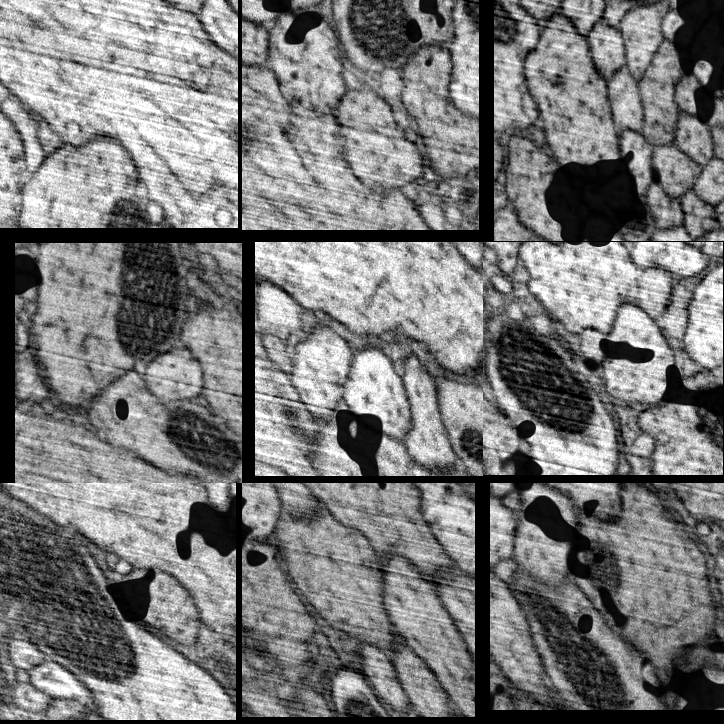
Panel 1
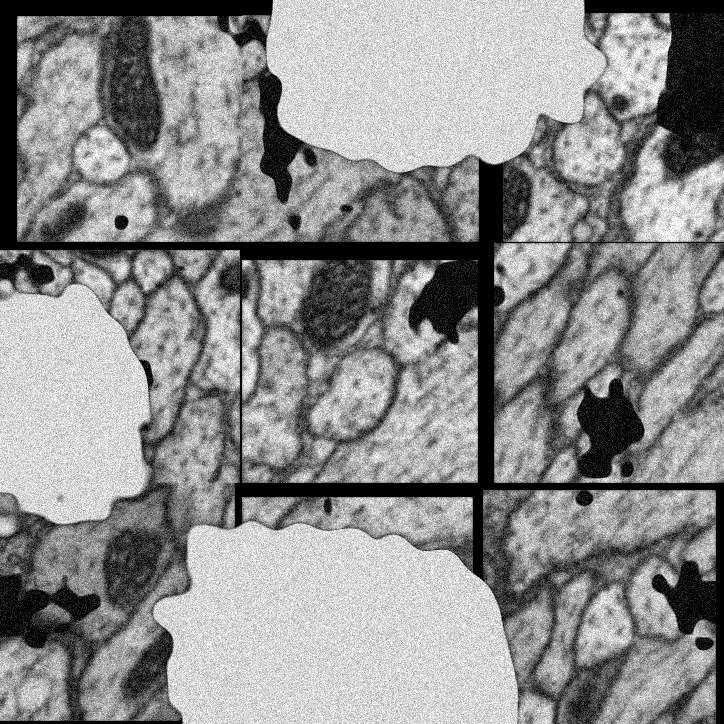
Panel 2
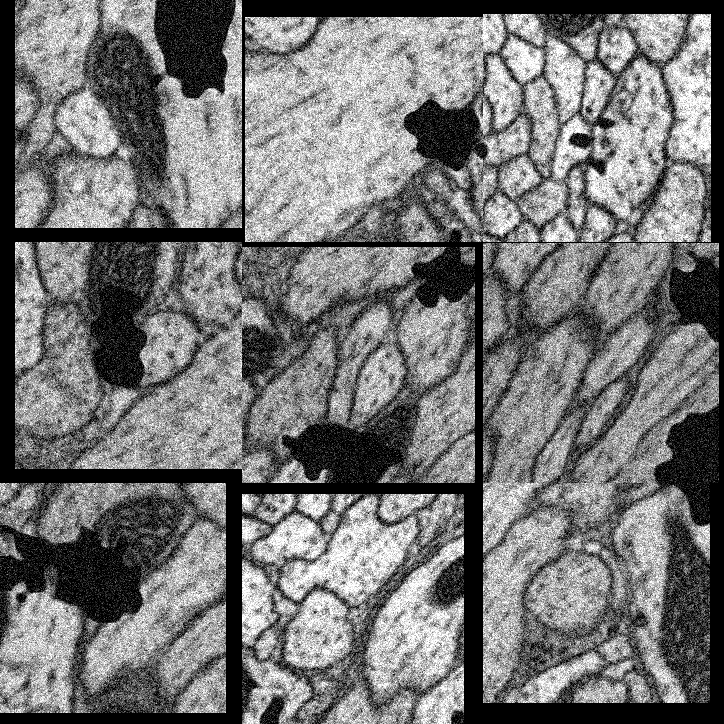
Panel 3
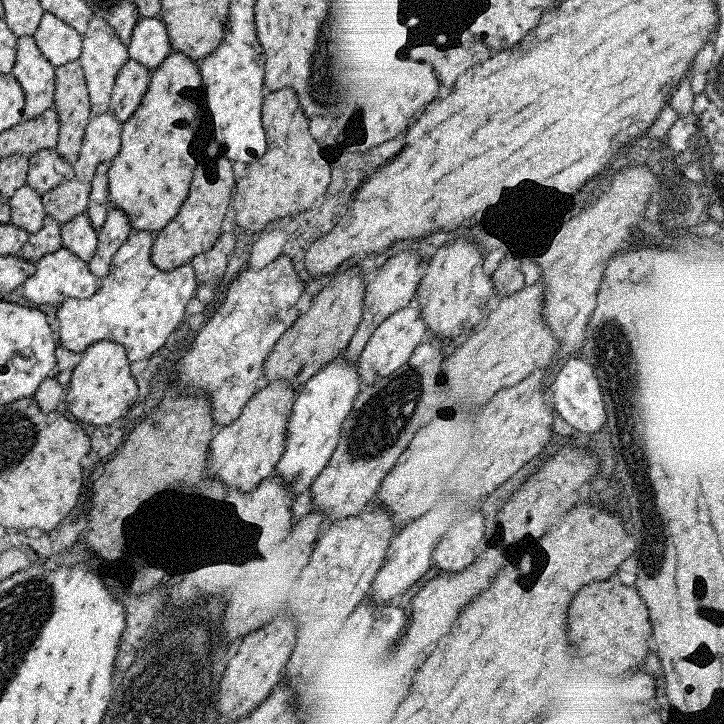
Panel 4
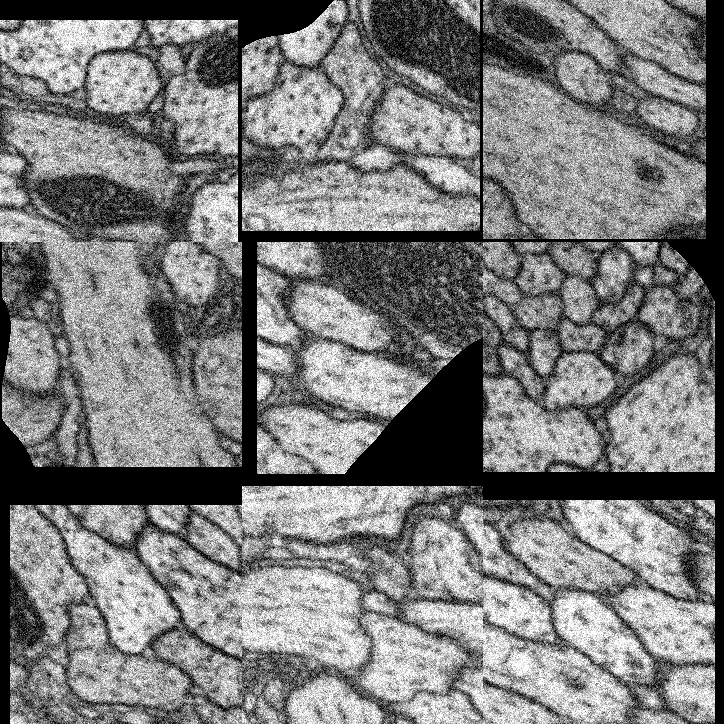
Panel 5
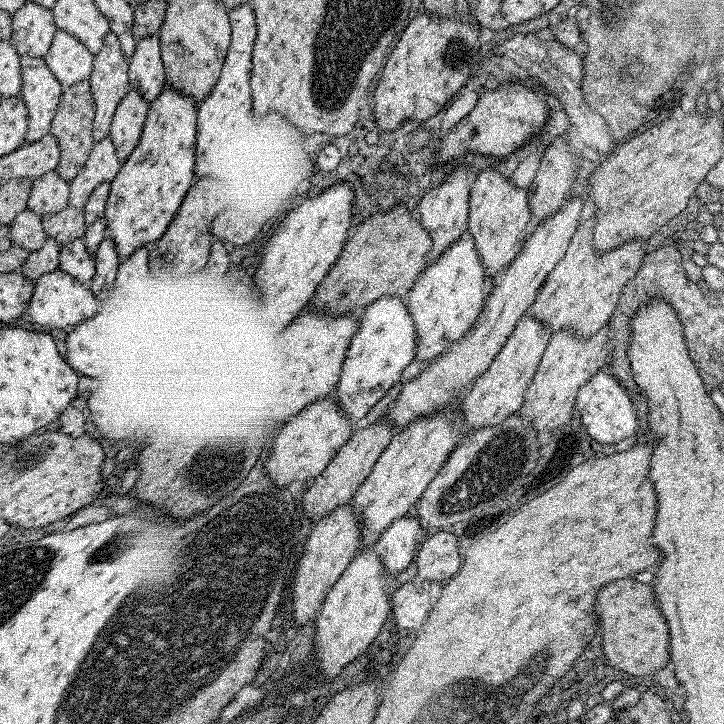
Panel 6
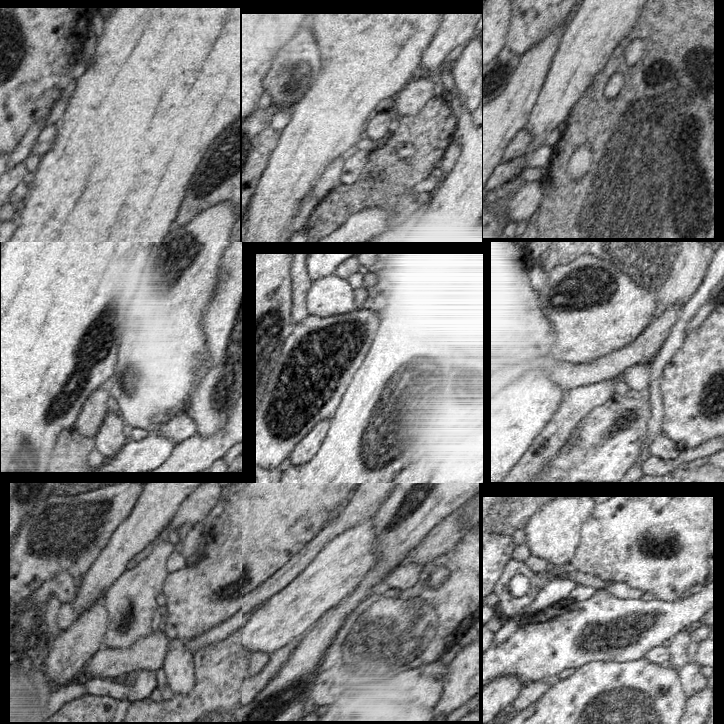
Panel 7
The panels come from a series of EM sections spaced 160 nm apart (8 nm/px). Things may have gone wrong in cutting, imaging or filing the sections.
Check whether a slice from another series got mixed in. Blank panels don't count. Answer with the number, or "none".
7

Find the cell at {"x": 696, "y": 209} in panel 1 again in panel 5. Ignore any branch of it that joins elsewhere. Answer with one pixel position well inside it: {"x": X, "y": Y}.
{"x": 571, "y": 337}

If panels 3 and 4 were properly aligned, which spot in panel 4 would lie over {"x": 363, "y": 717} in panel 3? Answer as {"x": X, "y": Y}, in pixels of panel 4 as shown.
{"x": 140, "y": 473}

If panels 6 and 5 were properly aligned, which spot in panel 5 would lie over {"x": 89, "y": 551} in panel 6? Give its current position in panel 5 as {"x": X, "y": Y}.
{"x": 202, "y": 203}

